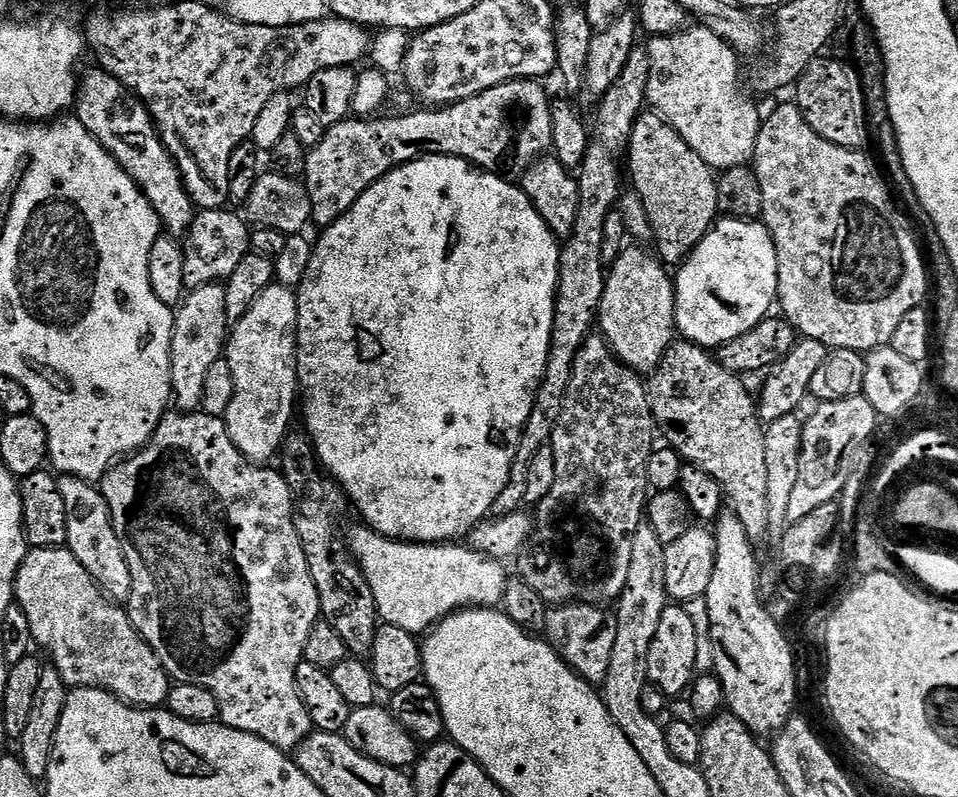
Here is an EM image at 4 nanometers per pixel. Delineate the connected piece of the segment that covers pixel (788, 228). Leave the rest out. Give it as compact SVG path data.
M795 103L780 104L772 113L763 117L760 133L757 136L756 149L751 163L756 169L756 177L762 186L762 223L772 233L774 250L778 258L778 308L781 308L783 319L787 320L797 333L805 340L822 342L829 350L854 350L867 354L875 348L887 348L894 338L894 330L902 323L902 317L910 314L910 310L921 307L925 303L924 295L928 292L928 268L924 265L924 256L920 253L920 244L908 225L908 220L896 209L876 164L867 156L867 151L846 146L834 146L834 142L826 142L822 134L818 134L806 122L806 118Z

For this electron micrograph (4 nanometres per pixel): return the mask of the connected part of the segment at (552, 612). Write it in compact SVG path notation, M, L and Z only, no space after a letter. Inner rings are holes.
M561 604L548 609L544 617L543 635L549 644L557 649L560 657L593 686L603 685L610 670L613 657L614 638L618 638L618 622L615 611L598 604Z

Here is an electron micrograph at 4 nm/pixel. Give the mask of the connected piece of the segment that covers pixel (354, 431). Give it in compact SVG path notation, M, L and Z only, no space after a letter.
M421 156L395 168L374 182L338 222L319 235L306 278L296 292L296 378L302 393L303 427L312 437L316 457L343 488L351 507L360 511L359 519L378 534L413 544L459 541L491 513L498 494L502 494L526 418L534 410L536 395L544 381L560 277L561 241L546 226L523 187L502 176L493 176L460 156Z

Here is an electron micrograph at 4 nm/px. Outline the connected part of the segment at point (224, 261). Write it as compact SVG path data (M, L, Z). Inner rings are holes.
M227 207L206 208L197 211L182 240L186 262L185 289L191 290L207 284L226 282L234 269L246 258L252 247L252 228L243 215L228 212Z

